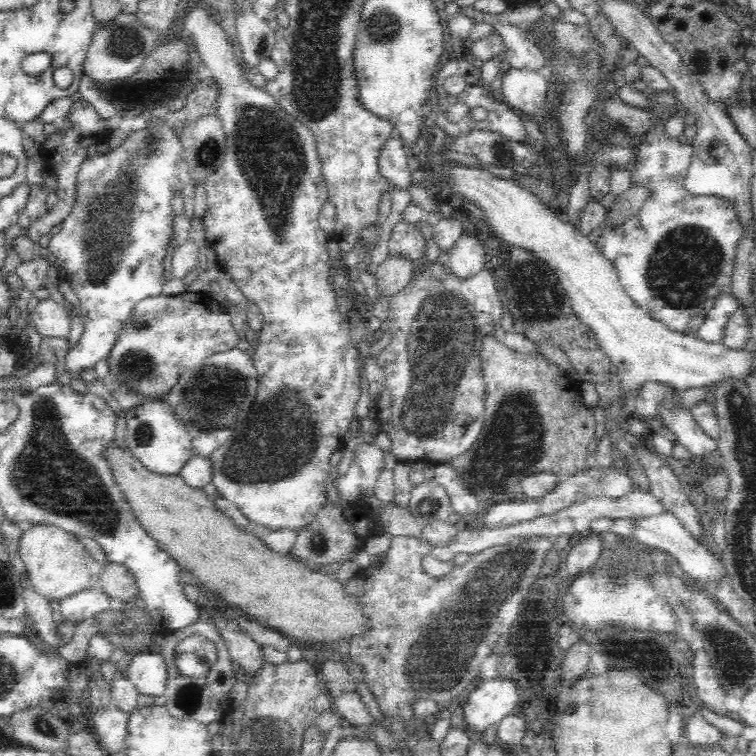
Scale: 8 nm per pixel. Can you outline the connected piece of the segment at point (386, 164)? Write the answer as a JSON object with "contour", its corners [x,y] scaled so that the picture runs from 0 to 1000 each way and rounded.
{"contour":[[[522,179],[509,190],[503,206],[505,233],[519,245],[521,251],[541,251],[545,228],[540,218],[540,201],[532,187]]]}

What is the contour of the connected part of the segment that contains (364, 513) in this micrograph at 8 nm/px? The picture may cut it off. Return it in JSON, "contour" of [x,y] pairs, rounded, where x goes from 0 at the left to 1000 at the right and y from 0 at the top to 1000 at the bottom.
{"contour":[[[452,657],[444,664],[429,659],[427,669],[421,673],[417,685],[393,702],[393,714],[385,733],[410,747],[437,749],[467,742],[479,728],[483,714],[500,705],[513,706],[520,712],[542,709],[557,712],[558,688],[550,687],[540,672],[528,672],[522,665],[513,665],[503,675],[489,671],[487,663],[464,661]]]}

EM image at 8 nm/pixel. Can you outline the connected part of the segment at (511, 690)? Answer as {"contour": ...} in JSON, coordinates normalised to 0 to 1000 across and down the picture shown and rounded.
{"contour":[[[665,896],[643,898],[620,918],[611,937],[611,951],[616,968],[638,971],[648,960],[660,955],[685,934],[685,911],[683,906]]]}

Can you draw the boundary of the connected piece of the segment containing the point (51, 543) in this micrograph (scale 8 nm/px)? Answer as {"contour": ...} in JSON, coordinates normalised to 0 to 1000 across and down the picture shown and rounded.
{"contour":[[[48,694],[41,701],[33,704],[32,712],[28,714],[26,738],[32,743],[38,769],[45,775],[48,784],[58,788],[63,795],[70,799],[99,788],[108,783],[108,780],[118,780],[131,776],[136,786],[143,791],[156,794],[159,799],[169,798],[172,791],[179,791],[183,787],[181,772],[172,755],[161,747],[151,745],[142,745],[138,749],[130,743],[123,731],[114,728],[102,712],[90,704],[66,694]]]}

